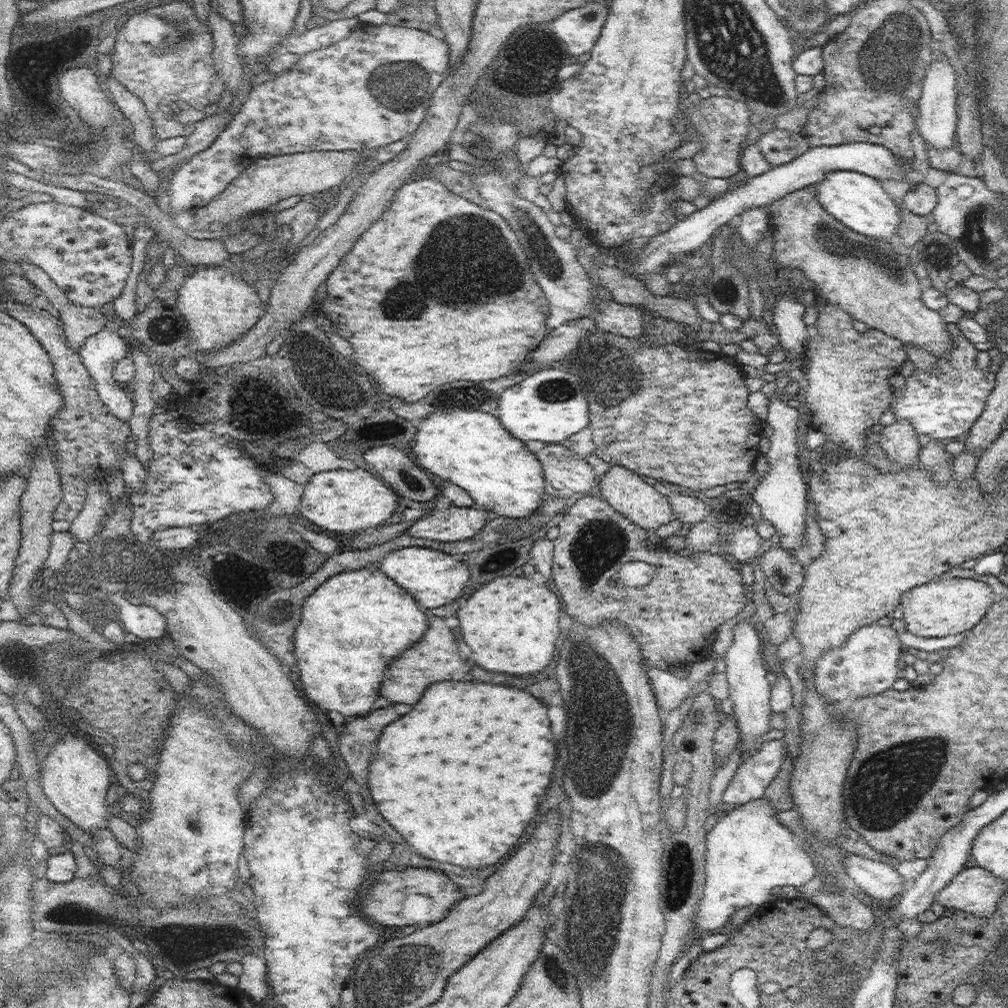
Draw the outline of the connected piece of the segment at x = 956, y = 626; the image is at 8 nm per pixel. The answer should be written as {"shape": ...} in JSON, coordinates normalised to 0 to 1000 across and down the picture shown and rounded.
{"shape":[[[936,572],[897,587],[894,592],[893,604],[897,607],[897,617],[899,617],[901,626],[909,631],[927,633],[960,627],[979,609],[987,594],[982,581],[975,576],[964,575],[964,573]]]}

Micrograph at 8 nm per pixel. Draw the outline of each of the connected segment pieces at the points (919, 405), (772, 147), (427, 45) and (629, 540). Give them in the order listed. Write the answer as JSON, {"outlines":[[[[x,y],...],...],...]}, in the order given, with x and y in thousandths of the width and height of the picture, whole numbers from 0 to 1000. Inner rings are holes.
{"outlines":[[[[940,320],[939,326],[944,334],[946,340],[946,346],[937,350],[933,356],[929,358],[929,366],[923,369],[914,368],[908,366],[903,373],[901,373],[895,386],[895,391],[891,394],[886,394],[883,400],[883,405],[887,407],[888,415],[890,417],[903,417],[909,431],[919,431],[927,437],[933,437],[937,439],[946,438],[950,433],[958,431],[964,425],[964,422],[970,417],[970,414],[976,407],[978,396],[984,389],[987,383],[988,372],[982,369],[981,366],[974,367],[974,365],[968,364],[970,361],[971,347],[960,338],[956,332],[950,326],[950,322],[947,320]]],[[[774,128],[758,133],[753,142],[757,158],[768,165],[784,161],[804,146],[797,133]]],[[[359,23],[357,26],[351,27],[347,31],[347,37],[343,37],[337,42],[333,42],[324,48],[318,50],[312,50],[299,56],[299,59],[293,61],[292,65],[287,67],[284,71],[274,74],[271,79],[255,82],[251,84],[248,92],[244,94],[244,97],[240,101],[240,105],[233,107],[229,120],[224,127],[214,136],[214,139],[208,143],[206,148],[190,154],[185,160],[179,162],[171,171],[169,171],[169,178],[171,183],[167,188],[169,193],[169,201],[167,210],[174,209],[191,209],[204,202],[206,202],[213,194],[216,194],[218,190],[221,190],[226,183],[230,182],[230,179],[240,171],[244,164],[250,162],[257,157],[259,153],[269,154],[283,154],[292,153],[298,151],[308,150],[325,150],[325,149],[352,149],[359,150],[361,148],[373,147],[373,145],[379,145],[393,141],[399,137],[407,137],[415,125],[421,119],[424,113],[424,108],[427,105],[427,100],[430,92],[439,83],[439,80],[443,77],[442,72],[445,65],[445,49],[442,45],[442,41],[437,34],[424,33],[414,28],[403,28],[401,26],[387,26],[385,23],[380,25],[371,25],[369,23]]],[[[579,492],[570,494],[563,501],[563,509],[557,512],[557,517],[553,521],[556,524],[556,532],[549,538],[549,563],[547,573],[550,574],[550,581],[554,585],[554,591],[559,599],[559,605],[563,608],[567,615],[574,619],[581,619],[583,623],[593,623],[598,615],[610,614],[617,617],[629,631],[629,635],[635,639],[637,647],[638,661],[643,664],[653,663],[664,666],[671,661],[683,661],[688,657],[695,656],[705,651],[704,642],[707,638],[710,623],[714,619],[732,611],[737,607],[737,603],[744,596],[743,589],[738,585],[738,578],[742,575],[741,567],[730,565],[718,556],[717,550],[704,550],[701,546],[698,549],[688,550],[687,548],[666,548],[663,544],[647,543],[642,537],[642,527],[627,519],[625,514],[619,510],[611,508],[599,494],[591,492]]]]}

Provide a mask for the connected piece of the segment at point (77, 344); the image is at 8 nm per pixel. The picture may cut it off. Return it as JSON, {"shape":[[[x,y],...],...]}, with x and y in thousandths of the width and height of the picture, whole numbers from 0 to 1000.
{"shape":[[[20,260],[20,266],[22,273],[30,278],[60,311],[65,337],[71,341],[71,345],[78,346],[87,333],[96,331],[104,323],[105,314],[99,311],[99,307],[73,303],[40,264]]]}

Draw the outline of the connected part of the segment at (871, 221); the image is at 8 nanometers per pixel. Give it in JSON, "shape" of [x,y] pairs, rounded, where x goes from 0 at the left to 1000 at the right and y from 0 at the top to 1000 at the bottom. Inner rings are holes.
{"shape":[[[843,169],[822,171],[812,185],[812,199],[828,217],[836,220],[851,233],[881,240],[893,224],[893,202],[875,187],[872,179]]]}

